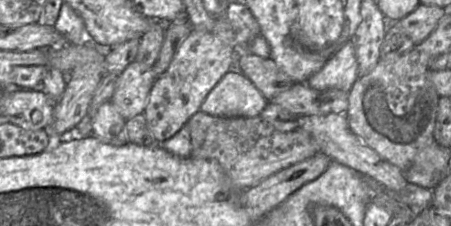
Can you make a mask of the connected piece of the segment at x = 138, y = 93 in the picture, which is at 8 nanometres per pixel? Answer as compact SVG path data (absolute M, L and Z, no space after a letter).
M137 61L130 63L118 76L111 102L125 120L144 113L155 80L154 66Z

